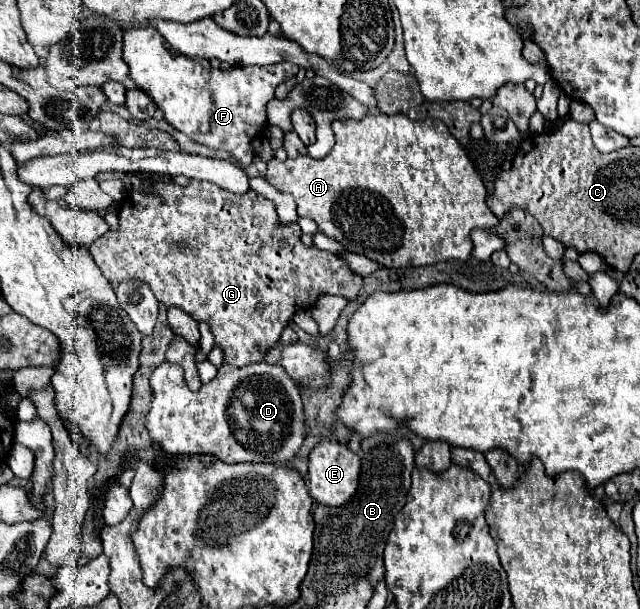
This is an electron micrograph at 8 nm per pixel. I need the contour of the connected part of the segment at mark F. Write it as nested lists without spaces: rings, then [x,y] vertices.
[[[133,27],[123,33],[123,61],[129,65],[129,79],[145,91],[153,103],[163,111],[163,117],[169,125],[173,125],[177,131],[185,133],[191,141],[207,145],[211,149],[223,149],[235,157],[235,161],[245,169],[253,163],[251,153],[251,141],[253,137],[261,135],[261,131],[267,125],[265,117],[265,105],[275,97],[275,89],[281,81],[287,81],[289,77],[297,75],[299,67],[293,63],[275,63],[275,65],[249,65],[249,67],[231,67],[227,71],[215,69],[209,65],[207,59],[187,57],[179,51],[169,49],[165,43],[165,37],[155,27]]]

